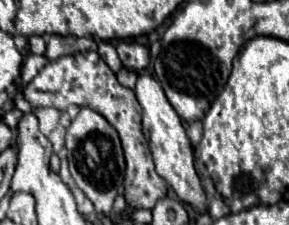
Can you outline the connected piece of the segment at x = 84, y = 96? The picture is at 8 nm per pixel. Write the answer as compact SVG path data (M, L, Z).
M84 51L74 55L64 55L56 61L48 61L44 69L30 81L30 85L24 89L24 97L28 103L36 107L56 107L58 111L66 111L68 105L88 105L100 115L104 115L112 127L118 131L126 155L126 201L132 203L132 207L144 207L152 209L156 199L164 197L168 187L164 179L154 171L152 153L148 147L148 141L142 133L142 111L136 103L134 91L128 87L122 87L116 79L116 75L110 71L110 67L102 61L102 57L96 51Z

